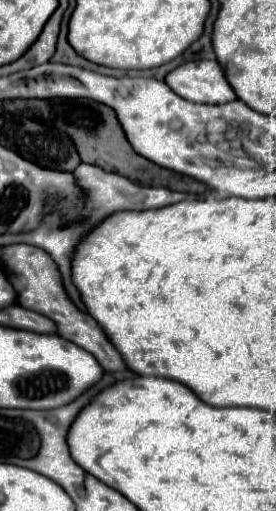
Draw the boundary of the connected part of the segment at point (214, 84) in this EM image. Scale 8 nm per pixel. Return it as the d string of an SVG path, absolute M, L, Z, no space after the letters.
M188 61L172 69L164 83L186 101L194 103L228 103L236 95L216 61Z

